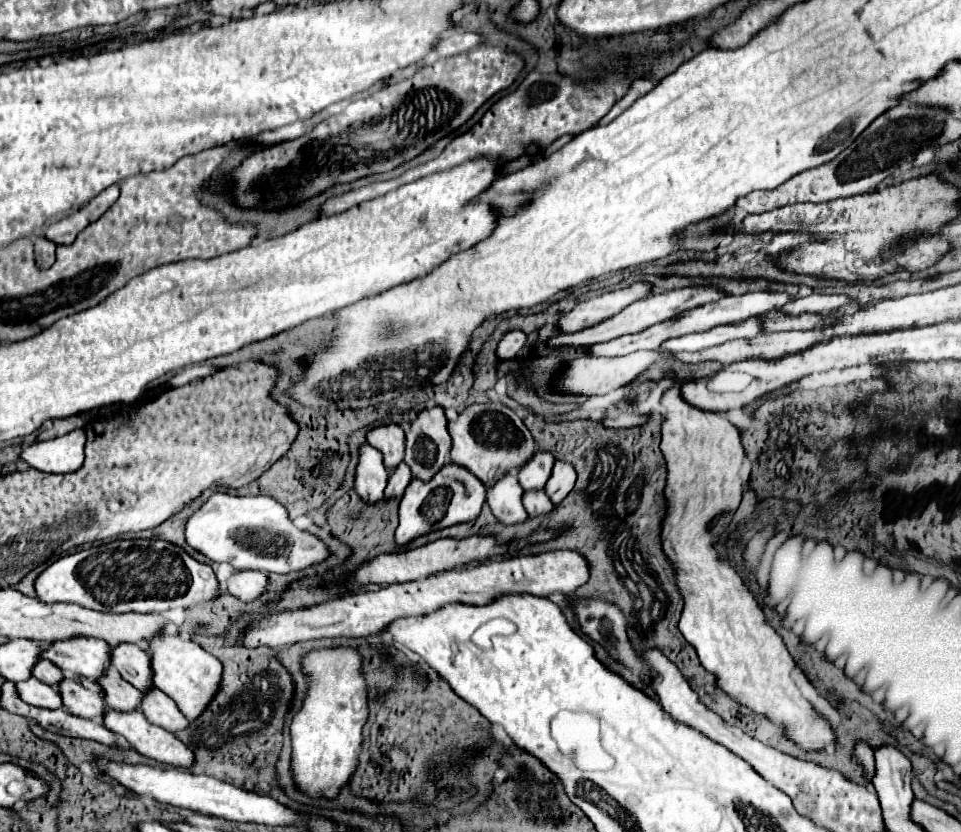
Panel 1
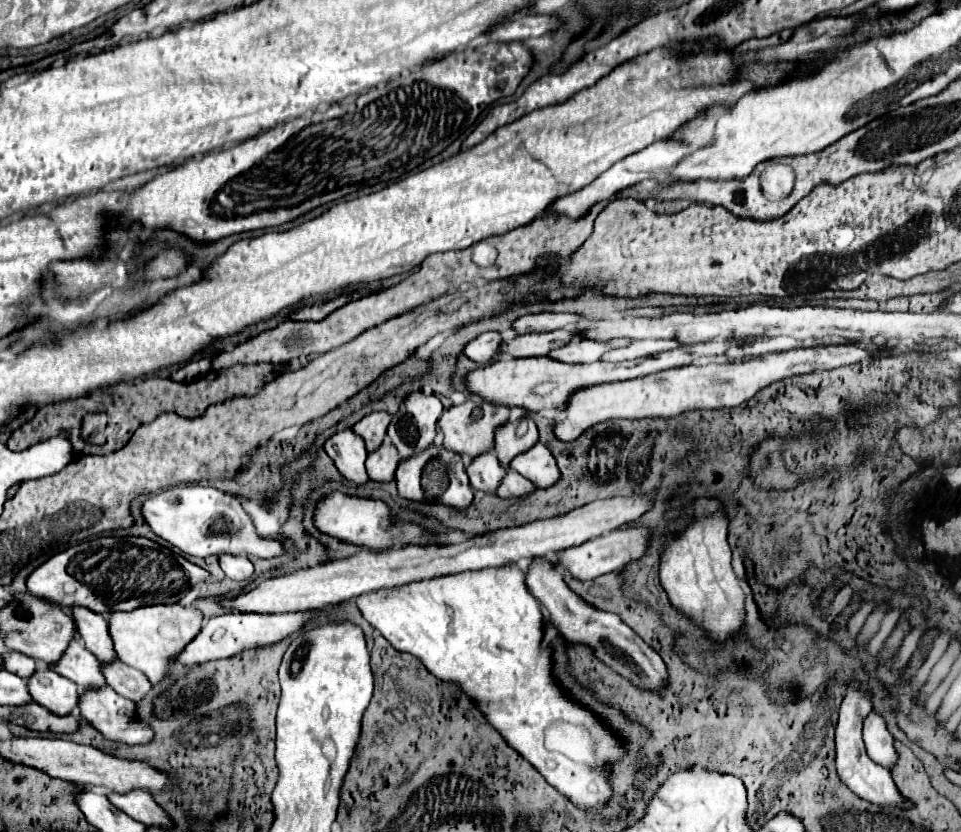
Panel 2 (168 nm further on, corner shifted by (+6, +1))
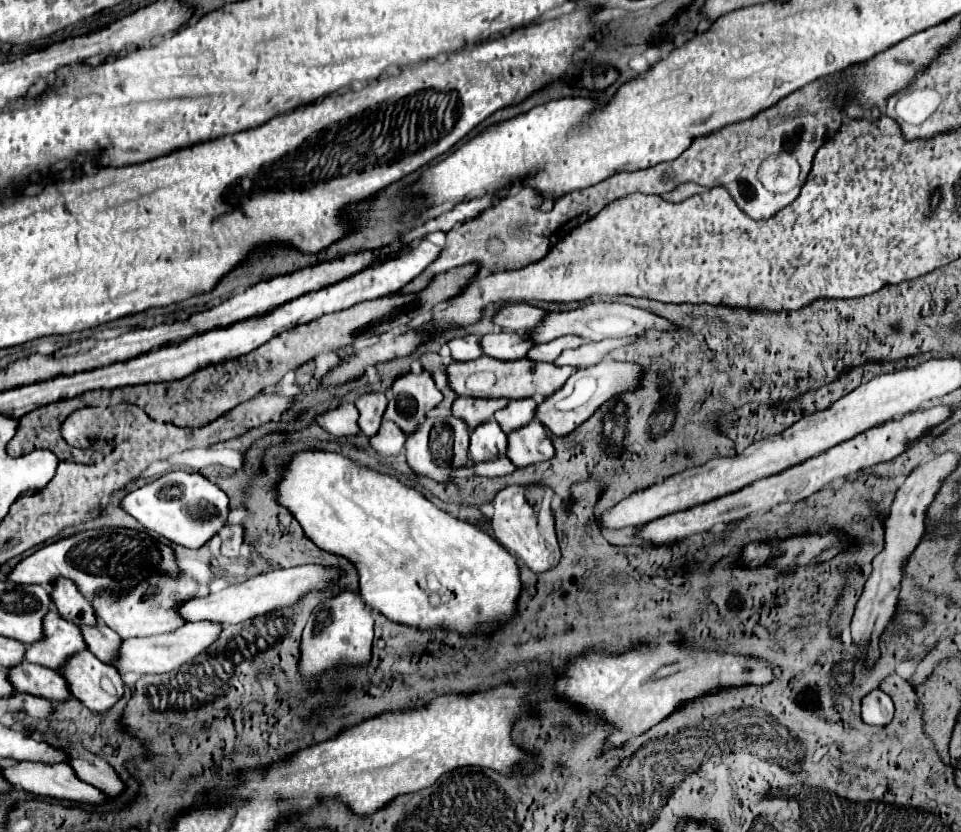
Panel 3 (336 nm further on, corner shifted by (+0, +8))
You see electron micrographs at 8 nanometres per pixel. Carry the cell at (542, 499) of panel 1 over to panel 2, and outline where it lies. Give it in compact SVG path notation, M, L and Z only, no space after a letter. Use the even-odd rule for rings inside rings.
M507 472L505 480L501 482L501 488L497 490L497 496L503 500L523 500L531 496L537 490L537 486L529 480L525 480L517 472Z

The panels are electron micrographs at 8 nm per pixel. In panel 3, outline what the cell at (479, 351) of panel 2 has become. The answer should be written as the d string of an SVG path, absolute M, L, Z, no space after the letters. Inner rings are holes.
M475 335L453 339L447 345L451 349L453 361L473 361L481 355L479 353L479 337L475 337Z

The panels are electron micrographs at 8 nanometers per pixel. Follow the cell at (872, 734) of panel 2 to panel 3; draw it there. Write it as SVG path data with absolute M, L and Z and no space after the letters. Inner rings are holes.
M881 689L871 691L869 695L863 697L863 709L861 709L863 721L871 723L871 725L887 725L893 719L893 703L891 697L887 693L883 693Z

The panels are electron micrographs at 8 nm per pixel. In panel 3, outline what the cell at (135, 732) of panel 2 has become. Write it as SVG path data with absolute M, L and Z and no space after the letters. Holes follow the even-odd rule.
M91 651L73 653L65 663L61 675L67 679L73 697L91 711L107 711L123 695L123 681L117 669L99 661Z

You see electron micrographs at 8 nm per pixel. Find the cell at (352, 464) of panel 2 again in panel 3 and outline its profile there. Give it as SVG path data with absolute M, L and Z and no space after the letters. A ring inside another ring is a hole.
M341 401L335 409L327 409L325 413L317 415L315 423L321 425L327 433L341 437L341 435L351 435L351 433L359 431L357 417L359 417L359 413L357 413L355 405Z

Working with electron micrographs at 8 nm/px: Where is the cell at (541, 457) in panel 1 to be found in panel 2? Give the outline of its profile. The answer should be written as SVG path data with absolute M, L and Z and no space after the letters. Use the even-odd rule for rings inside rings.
M525 416L519 422L509 422L497 430L495 436L495 452L505 470L511 470L511 460L539 442L539 432L535 422Z

